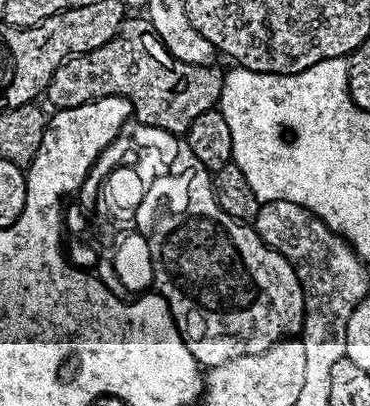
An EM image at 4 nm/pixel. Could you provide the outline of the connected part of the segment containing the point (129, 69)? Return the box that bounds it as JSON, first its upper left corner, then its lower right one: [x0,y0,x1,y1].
[44,16,224,136]

